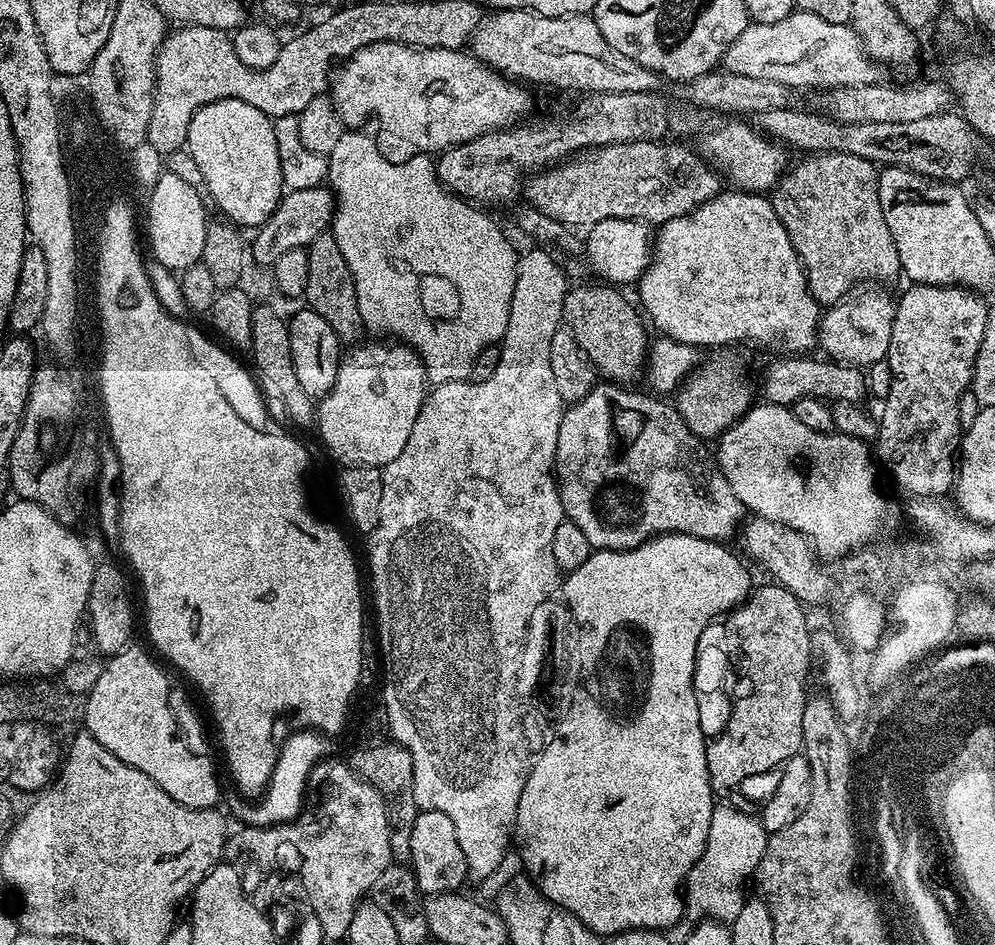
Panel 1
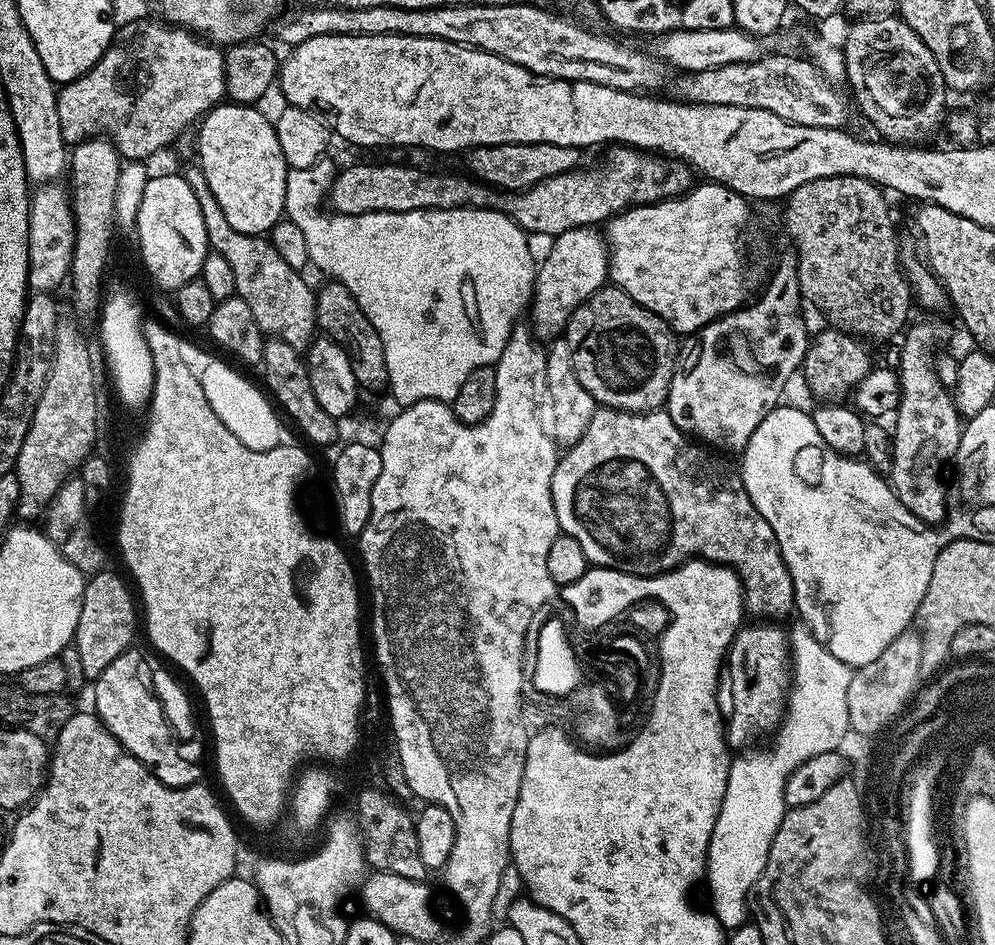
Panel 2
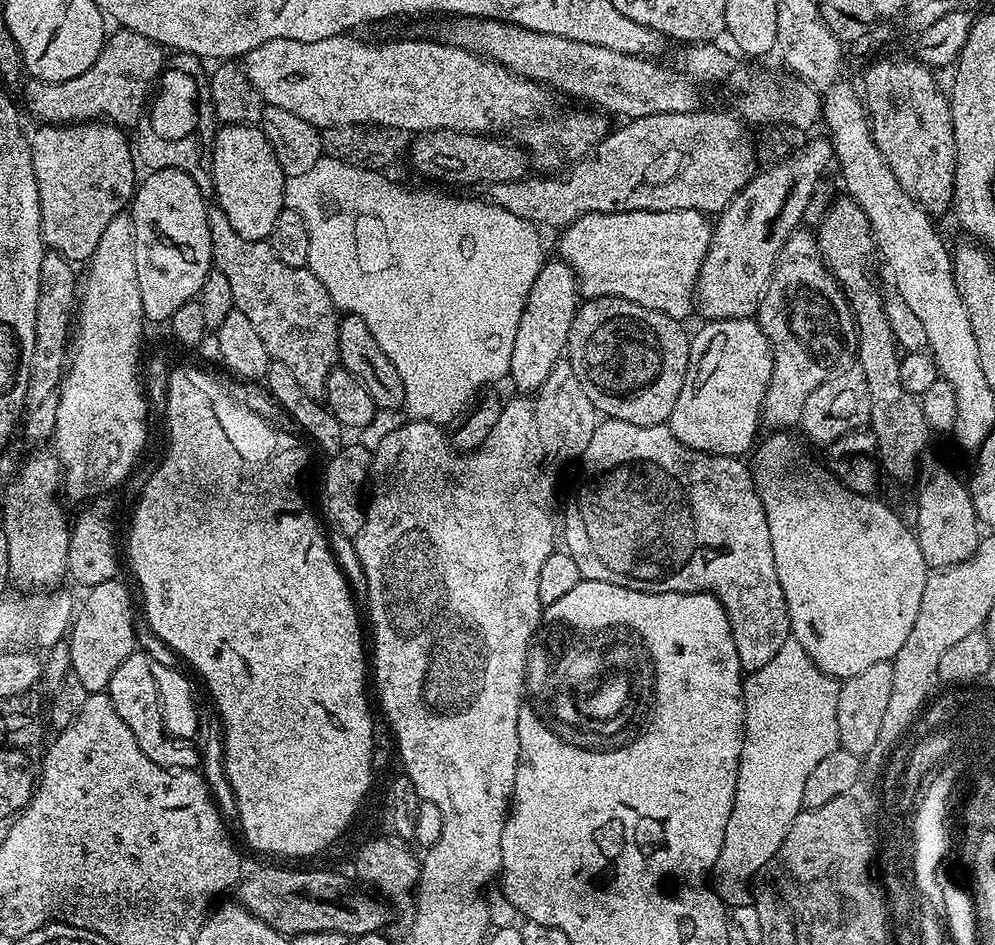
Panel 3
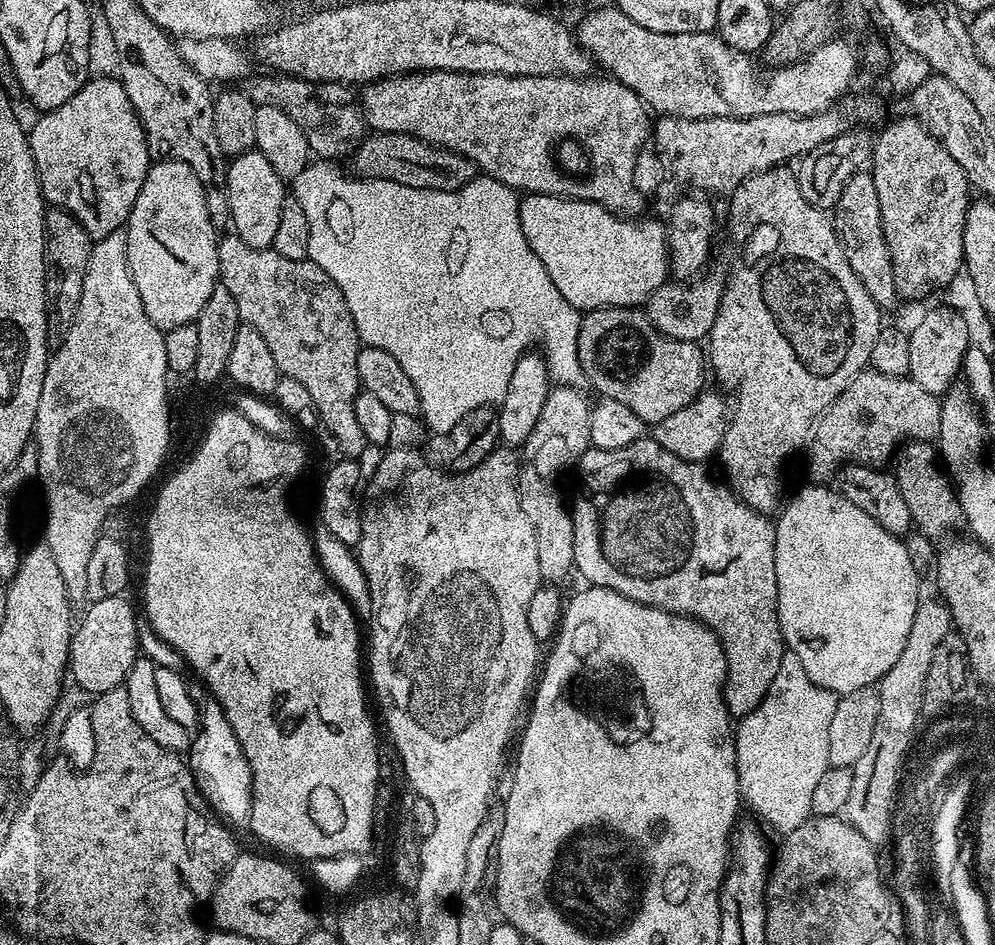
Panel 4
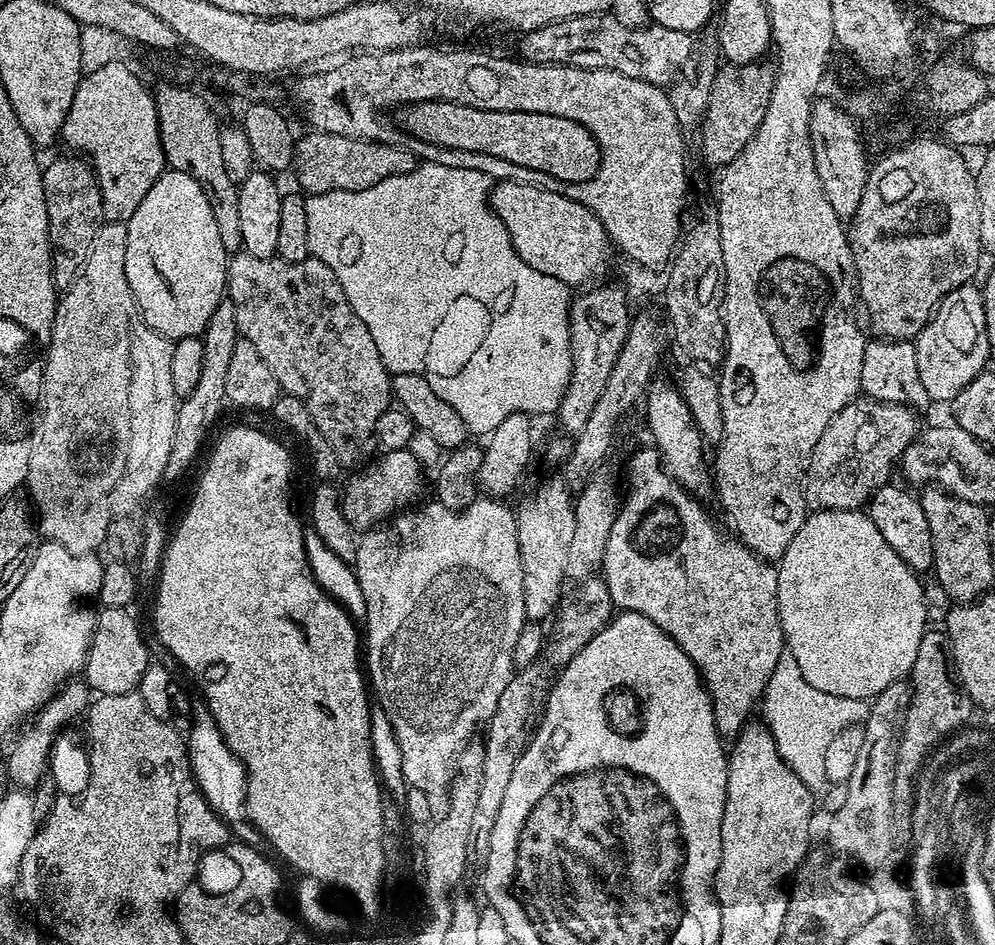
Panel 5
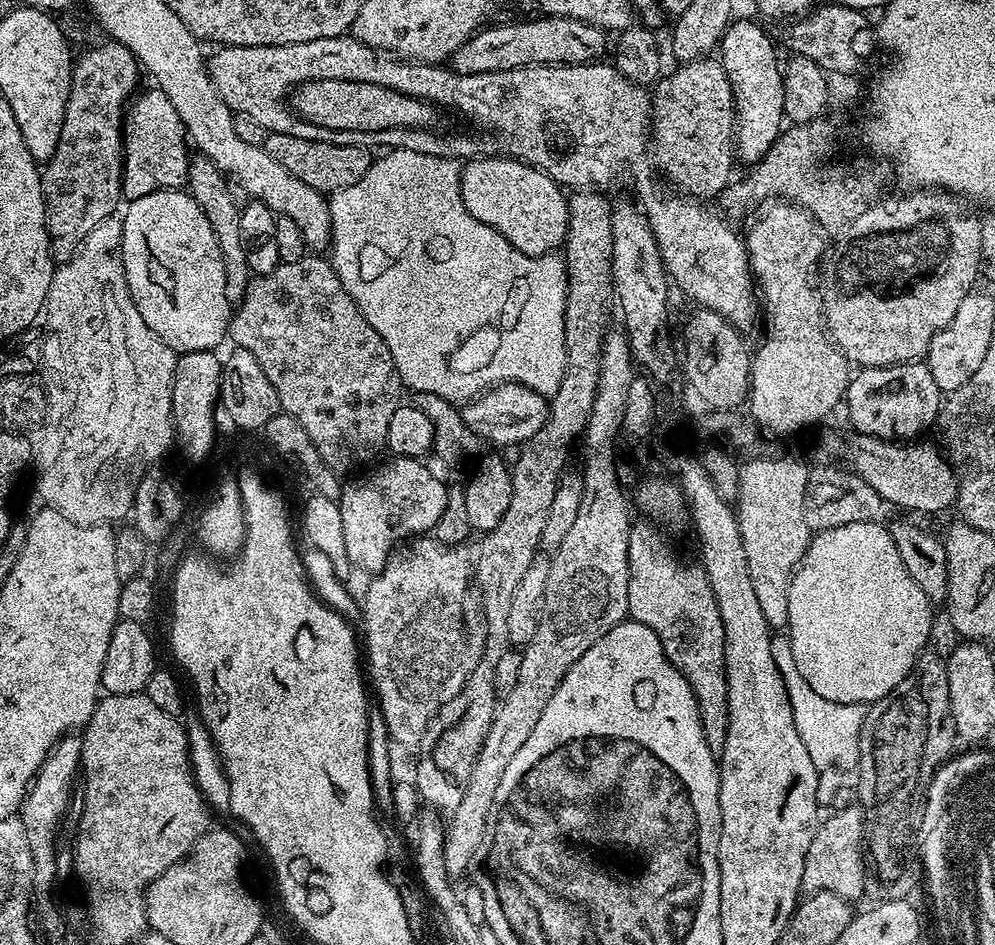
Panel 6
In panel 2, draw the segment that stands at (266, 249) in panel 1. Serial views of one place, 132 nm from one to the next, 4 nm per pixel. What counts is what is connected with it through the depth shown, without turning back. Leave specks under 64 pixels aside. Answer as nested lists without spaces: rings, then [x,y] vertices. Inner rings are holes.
[[[616,146],[605,158],[604,164],[597,168],[581,167],[579,170],[563,172],[554,178],[546,178],[532,188],[522,192],[506,192],[485,184],[483,180],[471,175],[455,176],[452,170],[444,172],[424,171],[412,168],[407,162],[400,164],[352,164],[349,168],[341,167],[332,178],[332,187],[326,197],[333,213],[341,216],[357,216],[367,212],[413,212],[427,208],[495,208],[504,212],[519,228],[529,234],[537,232],[540,236],[555,238],[566,230],[600,226],[612,219],[613,216],[638,204],[655,204],[658,200],[670,200],[683,196],[693,187],[694,172],[684,161],[665,154],[647,152],[631,146]]]

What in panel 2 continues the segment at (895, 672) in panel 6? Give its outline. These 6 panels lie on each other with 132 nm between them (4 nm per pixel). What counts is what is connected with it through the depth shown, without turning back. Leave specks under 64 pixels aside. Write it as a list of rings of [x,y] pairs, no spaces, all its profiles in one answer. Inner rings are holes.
[[[777,406],[772,412],[766,414],[766,418],[763,418],[759,423],[758,428],[751,435],[747,446],[742,451],[738,471],[746,494],[750,494],[750,502],[754,502],[758,514],[762,514],[762,518],[766,518],[766,522],[770,522],[770,530],[774,530],[780,553],[790,570],[790,578],[794,582],[795,611],[798,616],[800,612],[799,619],[808,625],[808,630],[816,636],[818,642],[822,642],[826,646],[826,650],[830,650],[830,654],[834,654],[834,658],[838,658],[838,662],[846,662],[849,668],[855,670],[866,666],[866,662],[874,662],[874,658],[878,658],[878,654],[882,654],[882,650],[886,650],[886,646],[890,646],[890,642],[894,642],[892,636],[896,636],[896,632],[900,632],[900,628],[904,628],[904,620],[909,620],[912,617],[912,608],[916,608],[916,603],[922,602],[922,598],[926,594],[926,586],[930,586],[930,578],[927,574],[921,574],[916,580],[917,557],[912,555],[914,553],[914,538],[902,538],[902,548],[905,549],[908,556],[892,556],[894,493],[891,483],[885,477],[883,480],[880,477],[883,475],[863,459],[843,456],[830,446],[826,446],[826,438],[822,438],[822,434],[818,434],[818,426],[814,426],[811,415],[807,411],[803,412],[800,408],[784,407]]]

